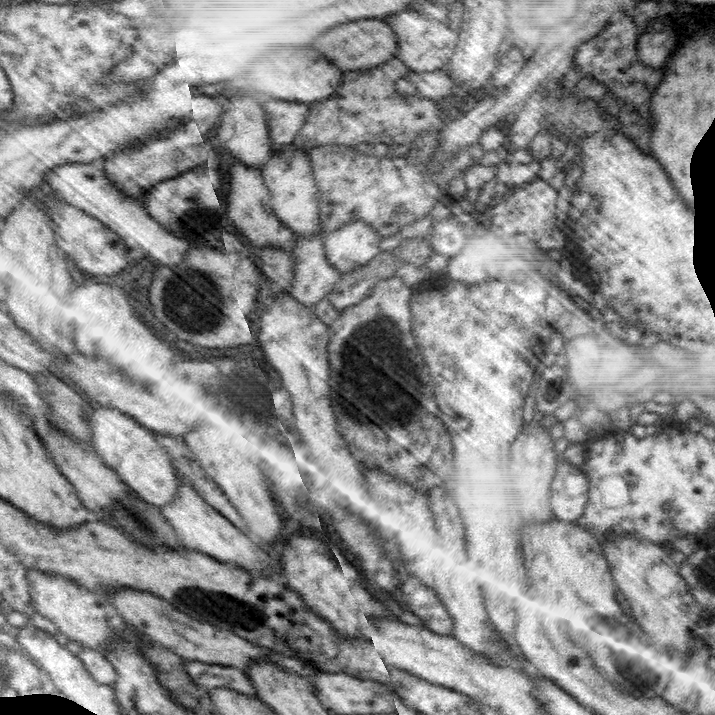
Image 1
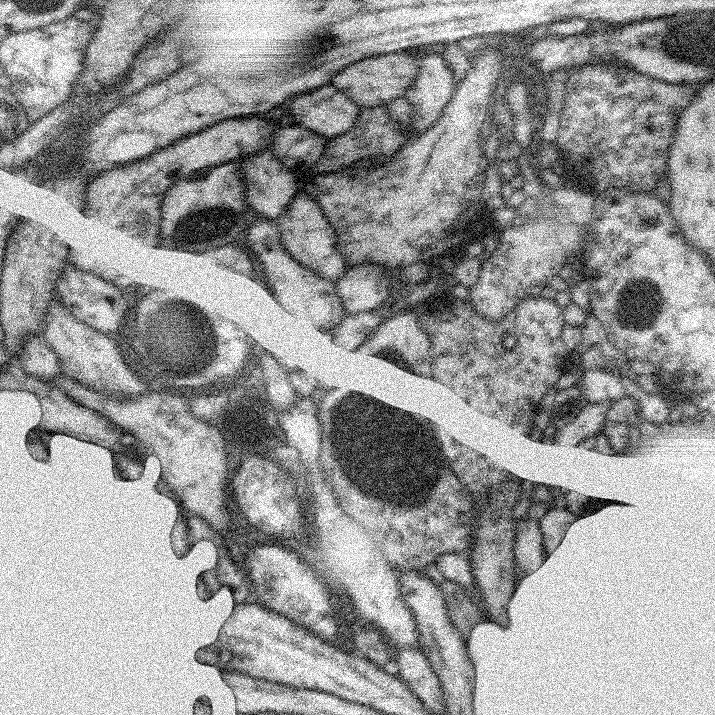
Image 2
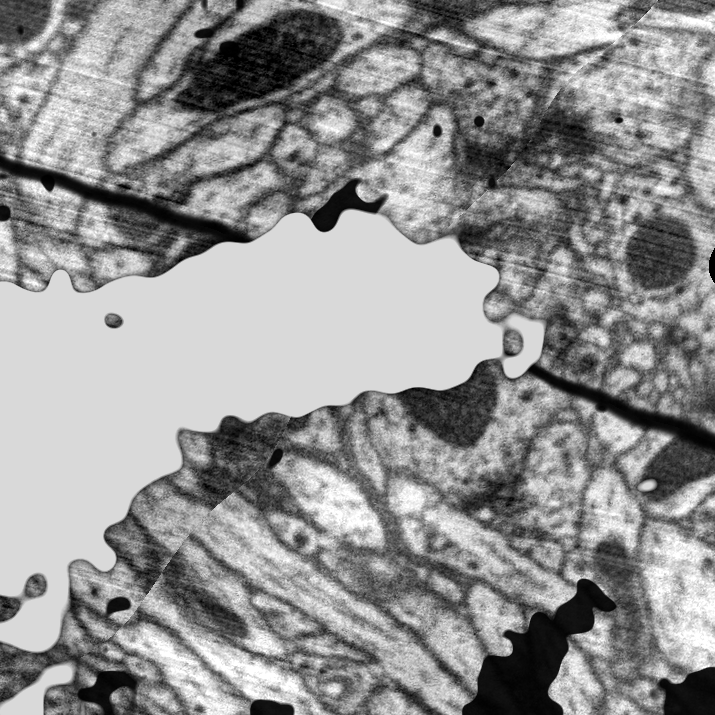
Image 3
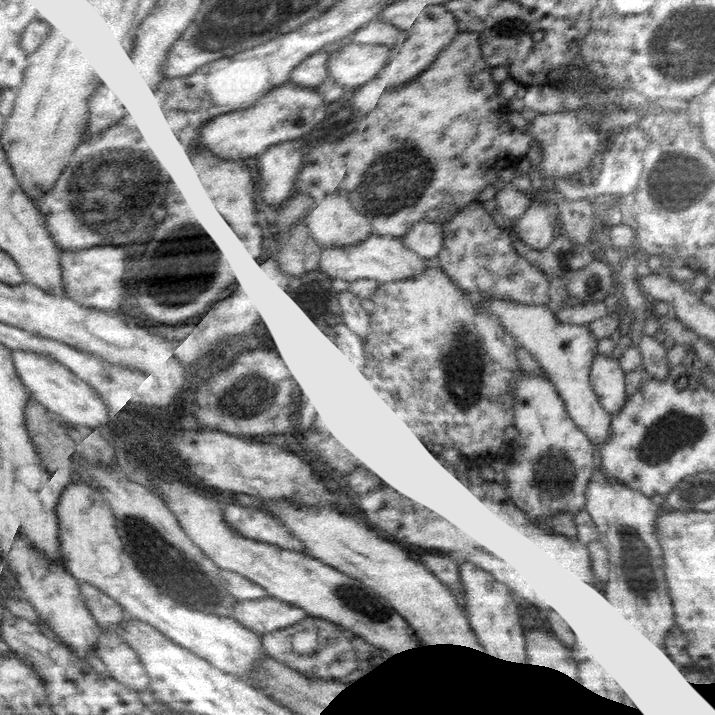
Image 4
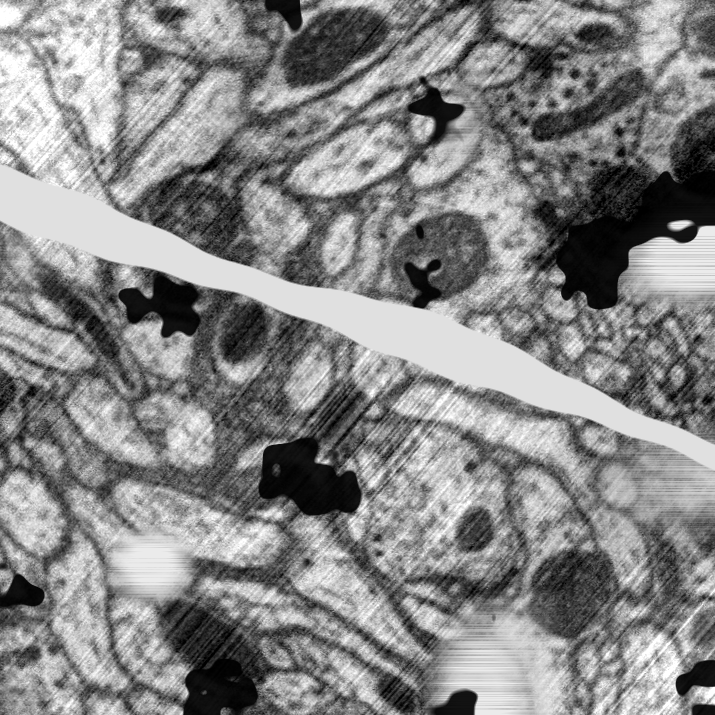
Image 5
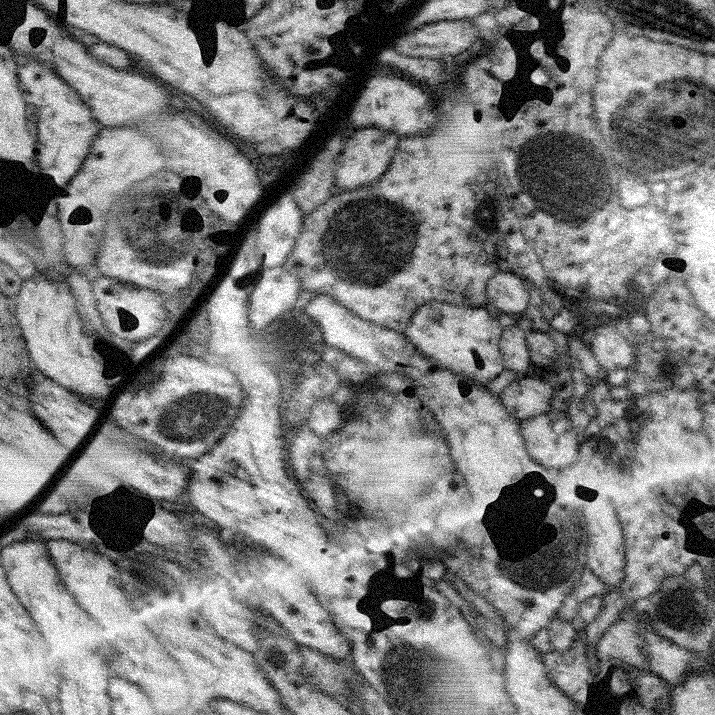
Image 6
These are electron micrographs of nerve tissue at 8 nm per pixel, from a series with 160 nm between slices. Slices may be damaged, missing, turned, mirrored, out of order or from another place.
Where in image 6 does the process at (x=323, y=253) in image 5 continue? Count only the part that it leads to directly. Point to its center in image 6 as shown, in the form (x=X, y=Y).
(x=281, y=224)

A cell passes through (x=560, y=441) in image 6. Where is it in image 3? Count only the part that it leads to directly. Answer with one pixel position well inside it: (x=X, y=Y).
(x=620, y=426)

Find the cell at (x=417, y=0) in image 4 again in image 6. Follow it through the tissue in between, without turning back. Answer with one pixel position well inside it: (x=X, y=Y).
(x=448, y=39)

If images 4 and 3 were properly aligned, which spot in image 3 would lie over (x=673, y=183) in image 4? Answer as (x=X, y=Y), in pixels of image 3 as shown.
(x=659, y=255)

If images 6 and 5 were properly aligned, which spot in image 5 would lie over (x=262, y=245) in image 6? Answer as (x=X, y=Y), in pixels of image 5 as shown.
(x=333, y=274)

